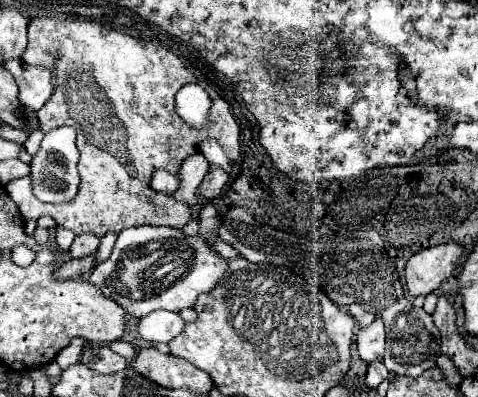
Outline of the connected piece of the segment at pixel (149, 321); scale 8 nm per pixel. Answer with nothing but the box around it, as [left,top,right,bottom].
[138,311,184,343]

